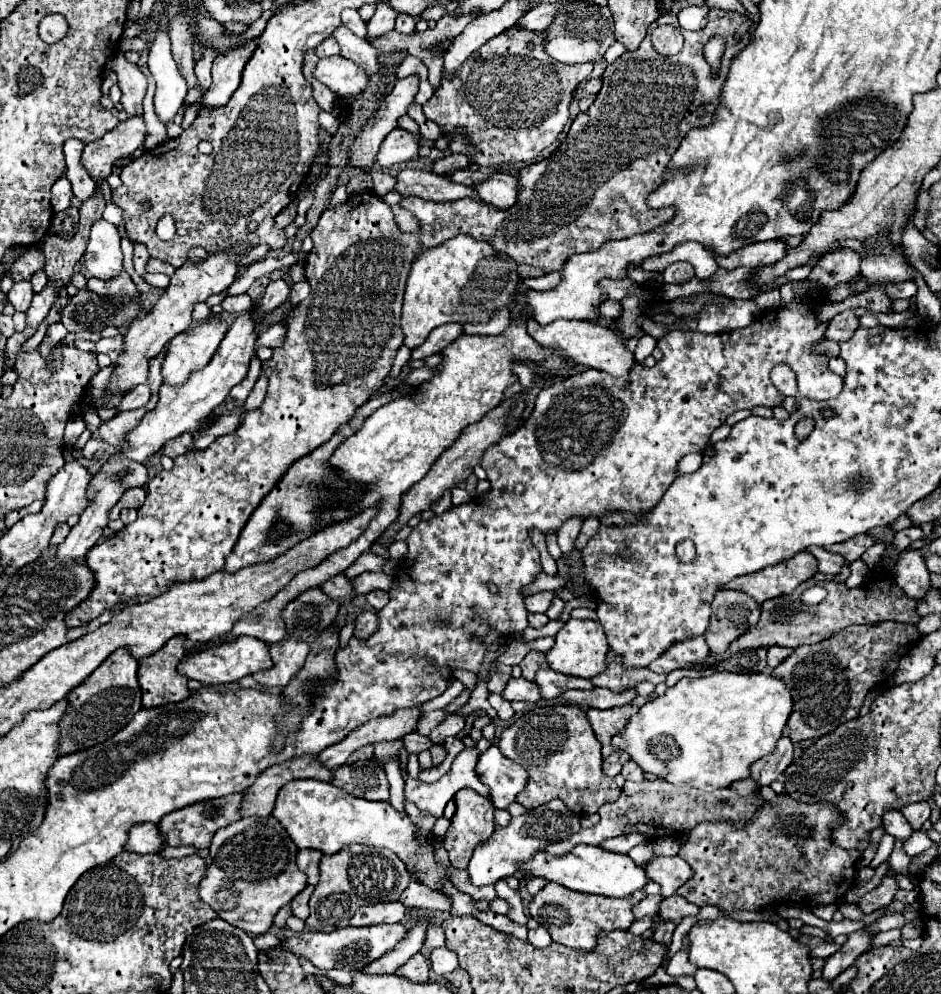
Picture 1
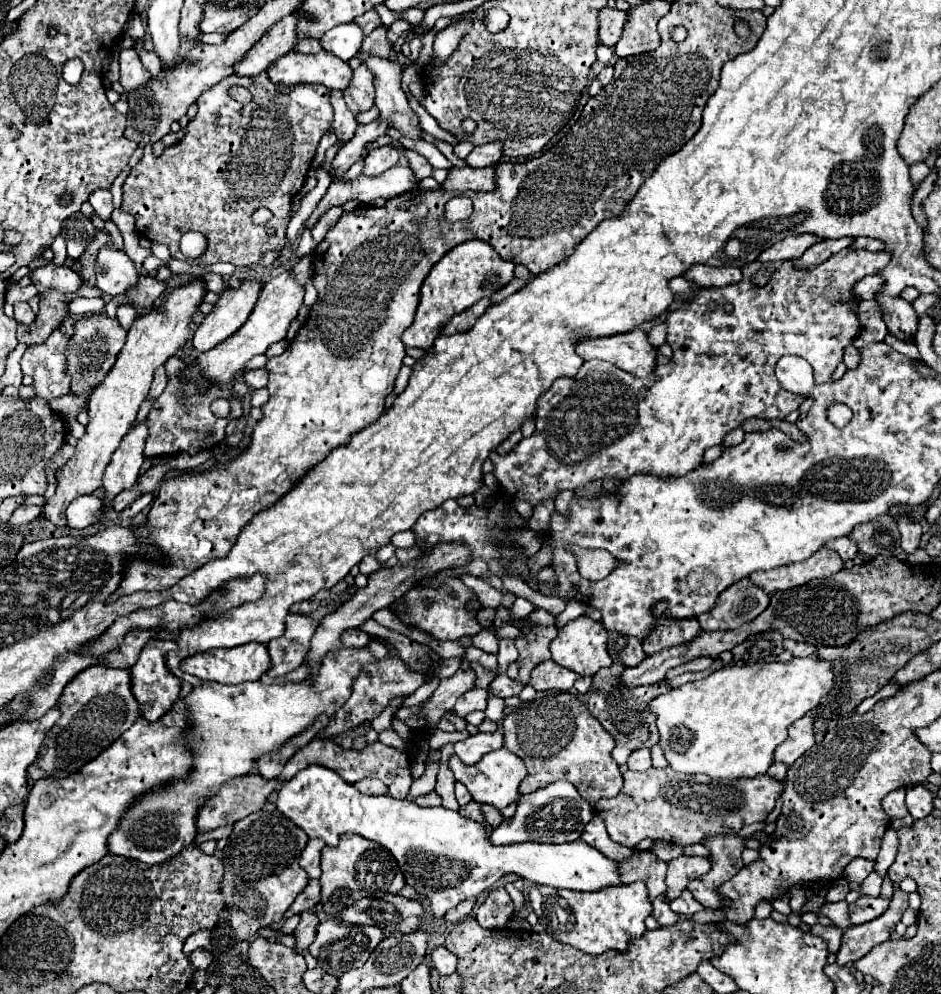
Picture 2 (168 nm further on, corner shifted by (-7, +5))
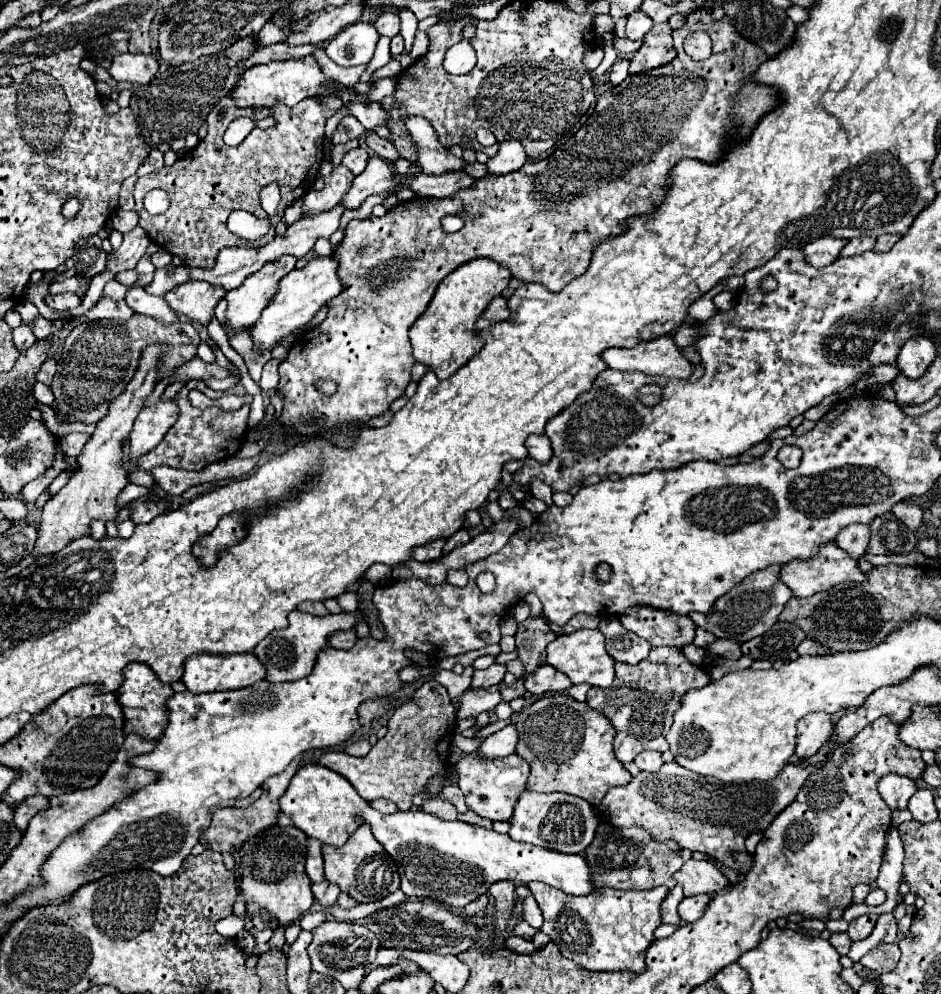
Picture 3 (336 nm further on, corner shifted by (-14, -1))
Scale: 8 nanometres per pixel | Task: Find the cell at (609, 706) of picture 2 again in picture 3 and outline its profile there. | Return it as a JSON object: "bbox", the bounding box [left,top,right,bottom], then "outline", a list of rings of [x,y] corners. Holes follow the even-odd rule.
{"bbox":[586,647,702,763],"outline":[[[656,647],[650,655],[636,663],[616,663],[616,679],[608,689],[592,687],[588,691],[586,703],[600,711],[616,729],[614,753],[620,763],[630,763],[634,757],[646,749],[664,753],[668,749],[666,735],[672,725],[672,715],[678,709],[680,697],[690,689],[700,689],[702,669],[692,665],[680,649],[672,647]]]}

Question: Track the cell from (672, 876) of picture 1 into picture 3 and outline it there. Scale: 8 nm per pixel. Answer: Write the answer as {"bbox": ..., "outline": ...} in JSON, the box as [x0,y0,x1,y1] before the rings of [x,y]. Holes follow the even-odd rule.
{"bbox":[674,861,728,895],"outline":[[[686,861],[674,879],[684,887],[684,895],[716,893],[726,889],[728,879],[708,861]]]}

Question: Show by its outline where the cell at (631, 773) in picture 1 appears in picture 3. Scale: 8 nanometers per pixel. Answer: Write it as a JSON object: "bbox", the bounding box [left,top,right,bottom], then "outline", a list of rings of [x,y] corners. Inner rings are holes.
{"bbox":[634,751,664,771],"outline":[[[642,751],[642,753],[634,759],[634,763],[636,763],[638,769],[642,769],[642,771],[658,771],[664,761],[662,761],[662,755],[660,755],[658,751]]]}

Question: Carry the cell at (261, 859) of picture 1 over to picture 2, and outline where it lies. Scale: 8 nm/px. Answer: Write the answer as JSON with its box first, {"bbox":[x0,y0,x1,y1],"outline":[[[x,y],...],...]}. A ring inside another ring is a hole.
{"bbox":[221,811,309,941],"outline":[[[257,811],[233,825],[229,843],[223,849],[225,875],[221,891],[225,895],[225,905],[231,913],[233,941],[249,941],[261,927],[283,921],[285,911],[291,907],[295,897],[305,889],[309,877],[299,867],[301,851],[305,849],[309,837],[281,811]]]}

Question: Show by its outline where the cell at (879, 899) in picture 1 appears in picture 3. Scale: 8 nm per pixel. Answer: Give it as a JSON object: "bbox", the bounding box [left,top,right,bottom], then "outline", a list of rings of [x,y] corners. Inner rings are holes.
{"bbox":[848,913,878,941],"outline":[[[872,913],[870,915],[862,915],[862,917],[854,919],[854,921],[850,921],[850,927],[848,927],[850,939],[852,941],[860,941],[860,939],[868,937],[872,933],[876,921],[878,921],[878,915],[872,915]]]}

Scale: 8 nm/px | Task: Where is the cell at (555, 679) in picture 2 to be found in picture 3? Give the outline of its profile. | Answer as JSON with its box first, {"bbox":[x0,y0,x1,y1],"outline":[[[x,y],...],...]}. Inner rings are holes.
{"bbox":[524,665,572,697],"outline":[[[540,665],[540,669],[536,669],[536,673],[526,677],[524,685],[532,695],[540,697],[540,695],[554,693],[554,691],[566,691],[572,687],[572,681],[564,673],[554,669],[552,665]]]}

